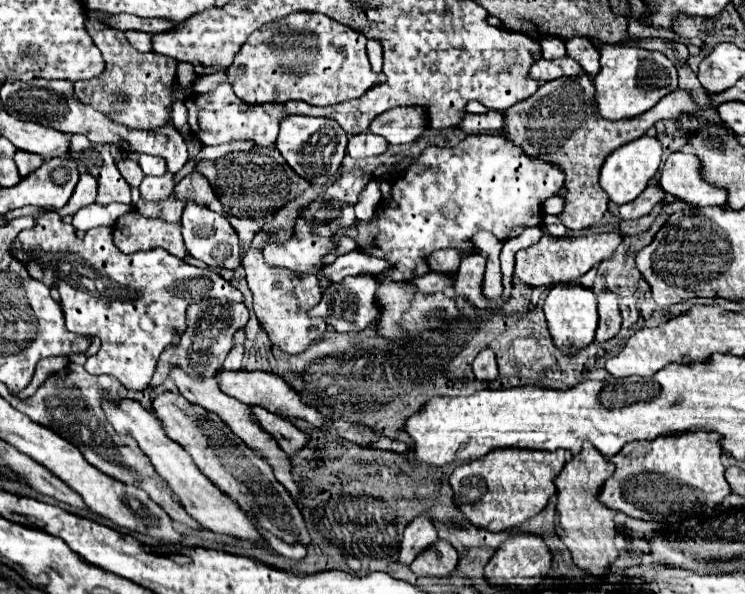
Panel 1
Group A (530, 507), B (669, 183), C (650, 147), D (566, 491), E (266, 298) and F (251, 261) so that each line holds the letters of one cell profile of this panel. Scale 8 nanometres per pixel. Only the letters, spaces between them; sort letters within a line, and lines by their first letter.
A
B
C
D
E F

